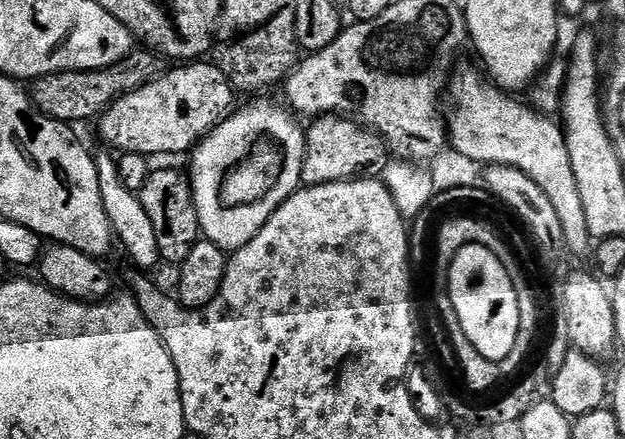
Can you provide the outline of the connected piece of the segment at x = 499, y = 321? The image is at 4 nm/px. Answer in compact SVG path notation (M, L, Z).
M464 246L453 258L447 268L449 283L447 289L451 296L451 304L455 304L455 316L459 316L459 324L463 324L463 332L467 332L467 340L475 344L479 356L487 356L487 360L501 363L511 356L511 348L515 348L515 336L519 336L519 300L515 300L515 288L511 284L511 276L507 268L487 248L482 246Z

